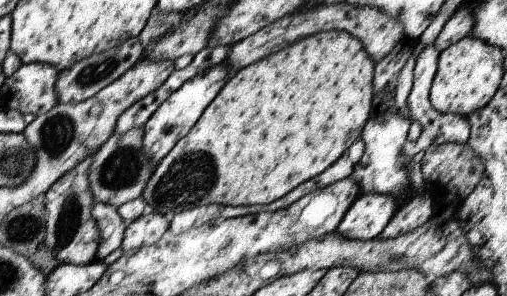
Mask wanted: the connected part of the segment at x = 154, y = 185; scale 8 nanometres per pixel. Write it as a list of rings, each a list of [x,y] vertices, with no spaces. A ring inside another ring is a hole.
[[[337,29],[332,31],[319,31],[311,36],[302,37],[301,40],[290,44],[289,46],[283,47],[281,50],[254,62],[253,64],[247,65],[245,68],[239,69],[235,72],[235,74],[229,78],[229,80],[222,86],[222,89],[219,91],[219,94],[207,105],[207,108],[203,111],[203,114],[199,117],[199,120],[193,125],[193,128],[183,137],[179,139],[179,142],[176,142],[173,145],[173,148],[167,153],[167,156],[164,156],[156,166],[155,170],[152,172],[152,175],[149,177],[143,192],[141,193],[141,197],[146,200],[146,204],[149,204],[149,208],[153,210],[153,212],[158,212],[159,214],[165,215],[169,214],[170,216],[175,213],[180,213],[181,211],[185,211],[186,209],[192,209],[193,207],[200,207],[201,205],[208,205],[211,203],[215,203],[223,206],[232,206],[232,207],[240,207],[240,206],[249,206],[249,205],[261,205],[267,206],[272,202],[275,202],[277,199],[280,199],[282,196],[285,196],[288,192],[291,192],[294,188],[297,188],[303,182],[307,182],[307,180],[311,180],[315,178],[318,174],[321,174],[326,168],[329,168],[336,160],[339,160],[340,156],[345,154],[345,151],[357,140],[360,139],[362,135],[365,123],[368,121],[368,118],[371,116],[371,111],[374,108],[374,102],[372,101],[375,97],[374,92],[374,66],[375,63],[371,60],[371,57],[367,54],[367,51],[363,48],[362,42],[351,36],[348,32],[338,31]]]

